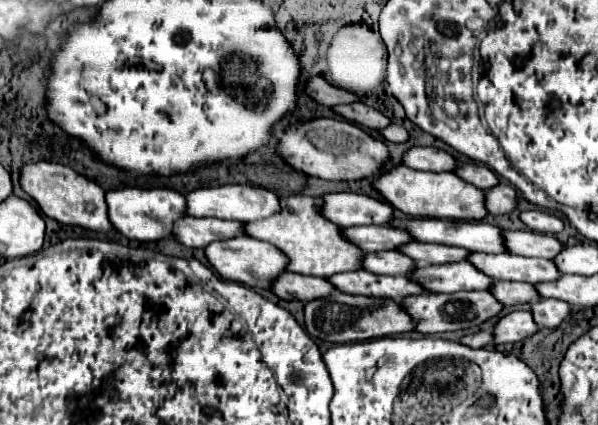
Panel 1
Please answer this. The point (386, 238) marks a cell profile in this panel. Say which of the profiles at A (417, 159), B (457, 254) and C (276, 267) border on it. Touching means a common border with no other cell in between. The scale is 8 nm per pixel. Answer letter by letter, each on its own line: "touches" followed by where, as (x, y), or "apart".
A: apart
B: touches (406, 243)
C: apart

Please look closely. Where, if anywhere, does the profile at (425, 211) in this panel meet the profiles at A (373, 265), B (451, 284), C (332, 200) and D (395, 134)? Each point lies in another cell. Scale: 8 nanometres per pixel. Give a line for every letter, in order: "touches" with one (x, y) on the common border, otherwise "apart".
A: apart
B: apart
C: touches (388, 203)
D: apart

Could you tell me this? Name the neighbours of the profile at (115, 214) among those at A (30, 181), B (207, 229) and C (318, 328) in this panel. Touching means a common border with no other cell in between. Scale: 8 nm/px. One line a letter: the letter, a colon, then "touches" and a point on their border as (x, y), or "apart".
A: touches (107, 211)
B: touches (177, 223)
C: apart

